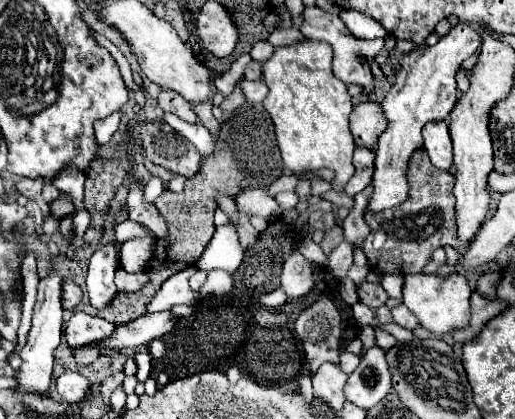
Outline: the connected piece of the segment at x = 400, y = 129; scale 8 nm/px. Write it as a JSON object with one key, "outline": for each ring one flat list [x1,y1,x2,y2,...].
{"outline":[[459,23,457,27,451,27,451,31,445,37,441,37,437,45,433,47,425,45,413,49,399,61,395,83,381,101,389,125,381,135,379,147,375,151,375,175,373,175,375,191,367,205,371,211,391,209,407,199,405,171,413,151,423,147,421,129,427,121,439,121,451,113,457,101,455,73,467,57,477,53,479,45,481,45,479,33,471,25]]}

